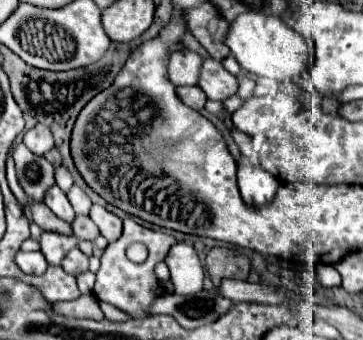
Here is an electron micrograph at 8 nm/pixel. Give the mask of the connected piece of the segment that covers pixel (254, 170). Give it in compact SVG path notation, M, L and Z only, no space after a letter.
M250 163L240 165L236 179L238 179L238 189L242 193L244 203L254 207L262 207L270 203L278 189L276 177L270 175L260 165L250 165Z

